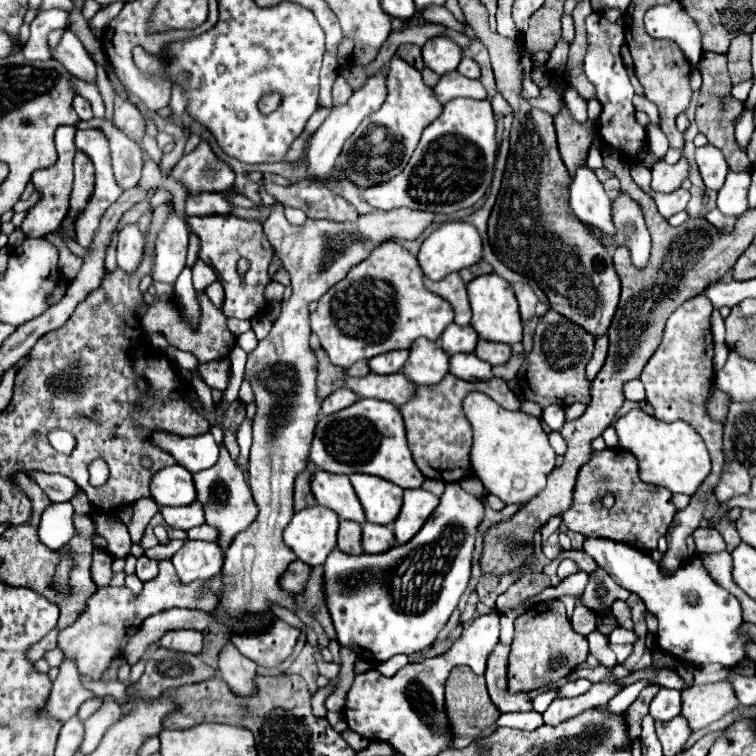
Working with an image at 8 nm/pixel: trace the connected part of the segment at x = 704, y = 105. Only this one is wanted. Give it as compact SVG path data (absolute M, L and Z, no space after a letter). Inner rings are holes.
M704 53L702 59L700 59L700 65L702 65L704 83L702 83L702 89L700 89L700 99L698 99L698 109L696 109L698 129L700 129L700 133L704 133L708 137L710 145L718 147L724 153L730 171L748 171L750 161L746 157L746 151L740 149L740 145L736 143L736 137L734 137L734 123L736 123L736 117L742 113L744 103L732 101L732 95L730 95L732 83L730 83L730 77L728 77L726 55Z

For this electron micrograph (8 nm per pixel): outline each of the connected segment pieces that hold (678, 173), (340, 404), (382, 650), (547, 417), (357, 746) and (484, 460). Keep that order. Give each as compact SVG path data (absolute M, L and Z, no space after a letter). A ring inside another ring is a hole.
M682 157L676 164L657 162L652 169L652 183L650 189L654 193L672 193L676 191L682 181L688 177L688 161Z
M346 387L344 389L338 389L338 391L334 391L330 397L326 397L322 401L322 413L324 415L338 413L338 411L350 407L354 401L356 401L356 395L350 389L346 389Z
M448 483L444 495L440 497L440 505L408 543L396 545L380 555L346 555L340 549L334 549L324 563L324 577L328 609L338 633L338 643L350 647L370 663L382 663L398 653L412 655L428 649L436 641L468 585L474 541L482 519L484 501L466 493L458 483Z
M552 405L552 407L546 407L544 409L544 413L542 413L542 419L554 429L554 431L560 431L562 429L562 425L564 425L564 409L562 407L556 407L556 405Z
M346 731L346 733L342 733L342 737L344 737L344 741L354 749L354 751L358 752L365 749L368 745L370 745L370 741L368 739L364 739L362 735L358 735L358 733L354 733L354 731Z
M468 393L464 399L464 415L474 431L470 453L474 475L484 487L500 497L506 505L528 503L546 487L546 477L554 469L556 453L540 427L540 419L522 411L506 411L484 393Z

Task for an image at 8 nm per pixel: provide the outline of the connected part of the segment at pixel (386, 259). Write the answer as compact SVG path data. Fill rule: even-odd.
M396 241L382 243L366 261L352 267L350 273L318 301L318 309L310 315L312 333L318 335L320 345L328 353L330 361L342 369L352 367L358 359L372 359L394 349L410 349L410 345L422 335L436 341L442 335L444 327L448 327L452 321L452 305L424 287L422 271L416 257Z

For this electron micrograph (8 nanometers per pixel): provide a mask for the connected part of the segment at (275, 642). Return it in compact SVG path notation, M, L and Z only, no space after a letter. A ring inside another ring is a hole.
M276 619L274 625L260 635L234 635L232 643L240 653L260 667L276 667L286 661L300 637L302 629L288 625L282 619Z

